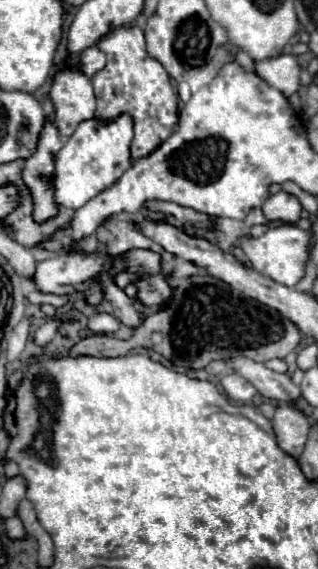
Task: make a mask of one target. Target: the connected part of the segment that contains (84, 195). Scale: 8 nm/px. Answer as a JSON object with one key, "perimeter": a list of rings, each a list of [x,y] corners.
{"perimeter":[[[122,112],[110,122],[100,122],[98,118],[84,120],[62,146],[62,150],[56,154],[56,202],[60,206],[78,210],[98,192],[110,188],[110,184],[116,184],[122,172],[132,166],[132,138],[134,122],[128,112]]]}

